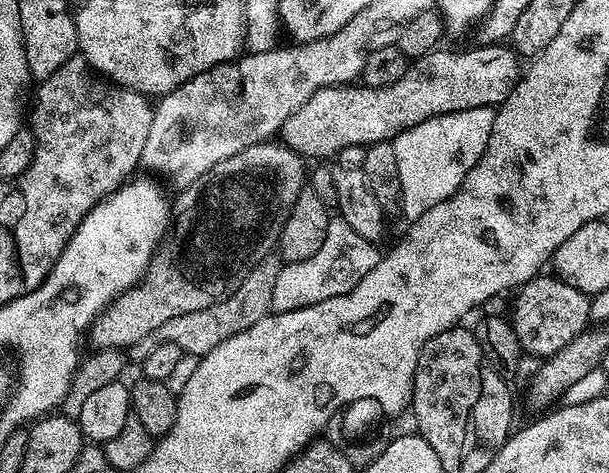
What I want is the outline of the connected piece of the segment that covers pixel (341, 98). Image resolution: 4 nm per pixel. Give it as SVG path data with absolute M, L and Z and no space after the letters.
M476 44L473 50L431 50L426 56L415 59L404 74L394 84L385 86L366 86L349 84L347 86L324 86L291 114L283 124L283 145L289 146L294 153L311 160L332 160L342 148L351 146L373 146L376 142L395 140L406 128L414 128L414 124L422 124L422 120L430 120L434 116L442 116L446 112L462 112L466 108L497 107L510 96L516 81L522 73L521 63L515 50L504 44Z

